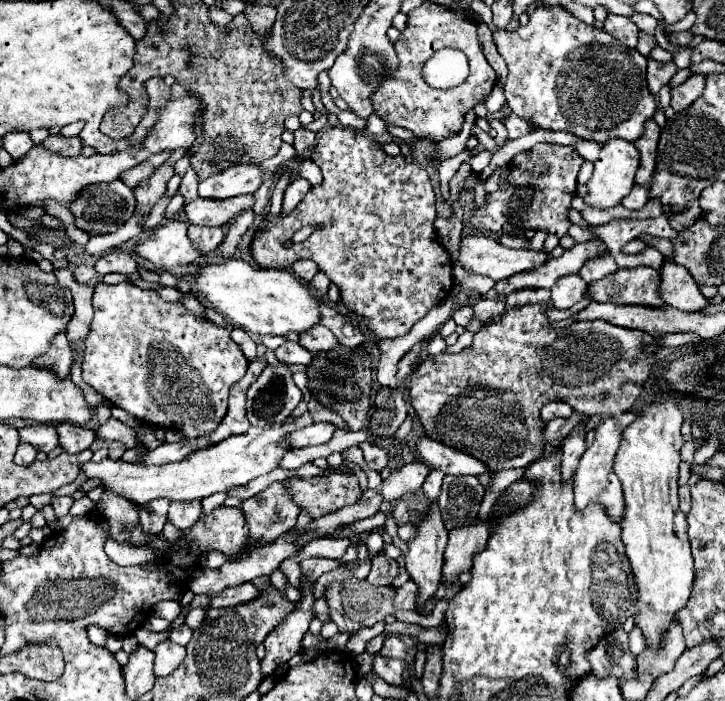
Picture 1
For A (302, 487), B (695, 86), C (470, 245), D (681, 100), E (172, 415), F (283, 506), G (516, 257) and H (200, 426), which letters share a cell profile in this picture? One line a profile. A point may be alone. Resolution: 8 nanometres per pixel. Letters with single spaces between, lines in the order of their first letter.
A
B D
C G
E H
F

